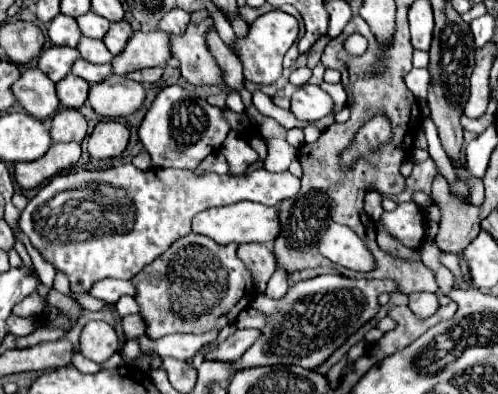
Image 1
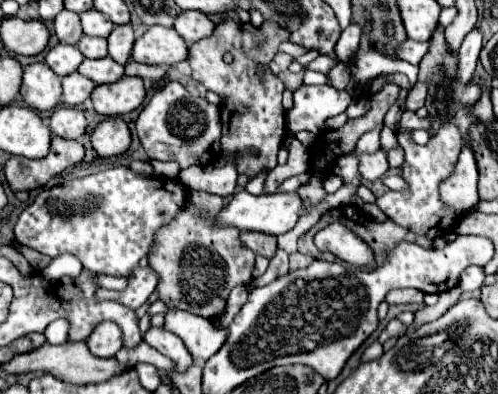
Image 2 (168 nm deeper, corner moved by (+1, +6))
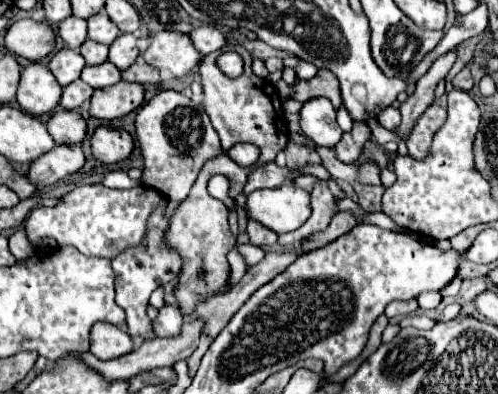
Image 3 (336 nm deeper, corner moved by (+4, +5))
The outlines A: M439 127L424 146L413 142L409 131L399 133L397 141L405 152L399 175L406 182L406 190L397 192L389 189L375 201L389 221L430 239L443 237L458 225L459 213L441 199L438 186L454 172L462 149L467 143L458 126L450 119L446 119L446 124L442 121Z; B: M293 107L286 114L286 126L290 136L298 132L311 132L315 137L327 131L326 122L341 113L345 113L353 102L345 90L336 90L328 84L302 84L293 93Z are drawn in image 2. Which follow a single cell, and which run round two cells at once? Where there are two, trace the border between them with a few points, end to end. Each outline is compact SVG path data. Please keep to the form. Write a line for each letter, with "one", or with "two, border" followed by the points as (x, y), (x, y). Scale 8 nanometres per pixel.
A: one
B: one

